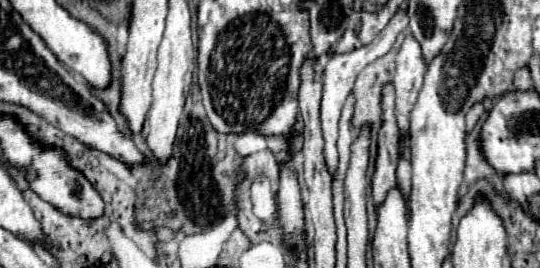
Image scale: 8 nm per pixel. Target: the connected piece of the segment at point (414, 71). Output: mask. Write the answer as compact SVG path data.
M407 34L397 54L397 72L393 78L393 86L397 92L397 124L401 128L401 134L407 134L409 130L409 112L421 90L423 74L425 60L421 56L421 48L415 38Z

